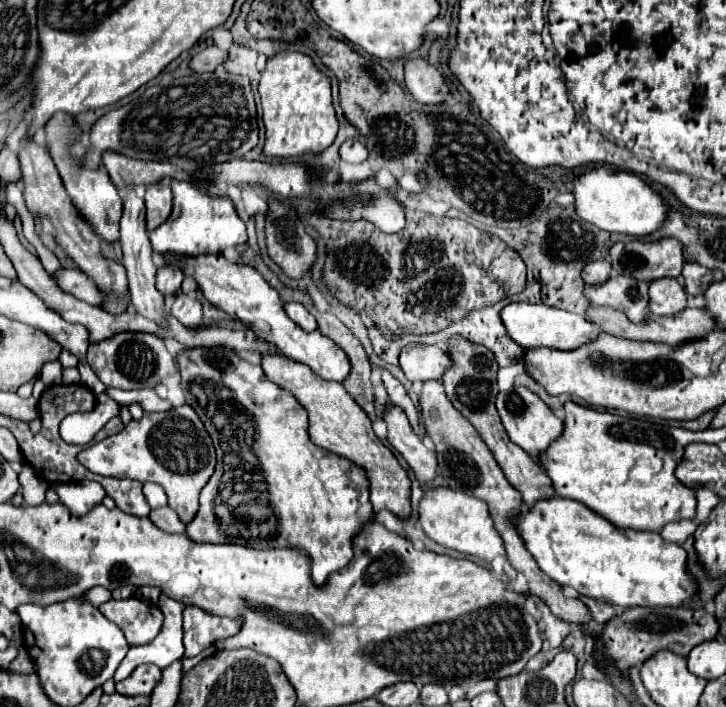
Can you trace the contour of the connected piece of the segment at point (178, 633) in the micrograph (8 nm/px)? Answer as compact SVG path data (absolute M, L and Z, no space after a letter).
M162 593L162 597L158 599L158 607L164 613L162 631L158 633L158 637L154 641L150 641L146 645L130 647L130 653L122 659L122 663L118 665L118 669L114 673L114 681L126 679L138 665L144 665L144 663L152 663L152 665L164 669L170 663L182 659L182 655L184 655L184 645L182 645L182 609L184 609L184 605Z

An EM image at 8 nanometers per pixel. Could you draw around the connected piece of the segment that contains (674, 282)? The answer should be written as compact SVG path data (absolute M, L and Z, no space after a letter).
M654 279L650 281L650 303L648 309L654 315L674 315L686 309L686 291L678 279Z

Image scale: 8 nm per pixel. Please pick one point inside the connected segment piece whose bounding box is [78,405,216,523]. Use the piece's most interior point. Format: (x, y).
(180, 457)

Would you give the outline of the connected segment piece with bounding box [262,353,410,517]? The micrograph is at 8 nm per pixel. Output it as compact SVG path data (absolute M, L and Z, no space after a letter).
M264 353L262 369L270 381L294 395L298 403L306 409L308 435L314 445L336 453L338 457L344 457L366 471L374 511L388 509L398 517L406 517L410 513L410 479L398 459L392 455L392 451L376 437L376 433L372 431L372 421L346 393L346 389L342 385L334 385L332 381L318 379L318 375L310 367L292 361L282 353Z

